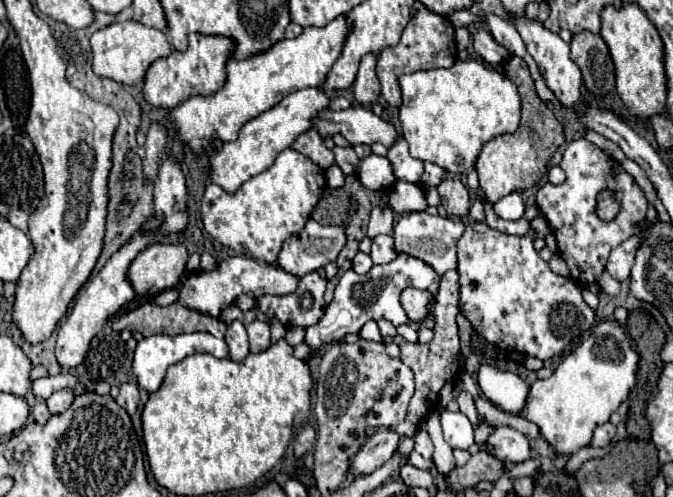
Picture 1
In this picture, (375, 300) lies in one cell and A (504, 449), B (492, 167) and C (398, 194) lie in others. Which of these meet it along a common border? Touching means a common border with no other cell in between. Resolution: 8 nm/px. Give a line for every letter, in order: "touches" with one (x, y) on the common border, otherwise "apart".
A: apart
B: apart
C: apart

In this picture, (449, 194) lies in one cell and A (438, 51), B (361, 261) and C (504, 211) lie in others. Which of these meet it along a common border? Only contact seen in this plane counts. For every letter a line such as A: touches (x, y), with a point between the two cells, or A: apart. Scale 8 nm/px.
A: apart
B: apart
C: apart

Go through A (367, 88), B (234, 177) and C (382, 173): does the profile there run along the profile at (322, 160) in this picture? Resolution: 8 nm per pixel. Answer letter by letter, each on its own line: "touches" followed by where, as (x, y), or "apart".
A: apart
B: touches (299, 134)
C: apart

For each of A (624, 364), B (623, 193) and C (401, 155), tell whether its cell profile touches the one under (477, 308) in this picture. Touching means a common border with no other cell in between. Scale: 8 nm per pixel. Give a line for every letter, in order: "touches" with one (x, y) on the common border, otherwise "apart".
A: touches (591, 330)
B: touches (546, 221)
C: apart

